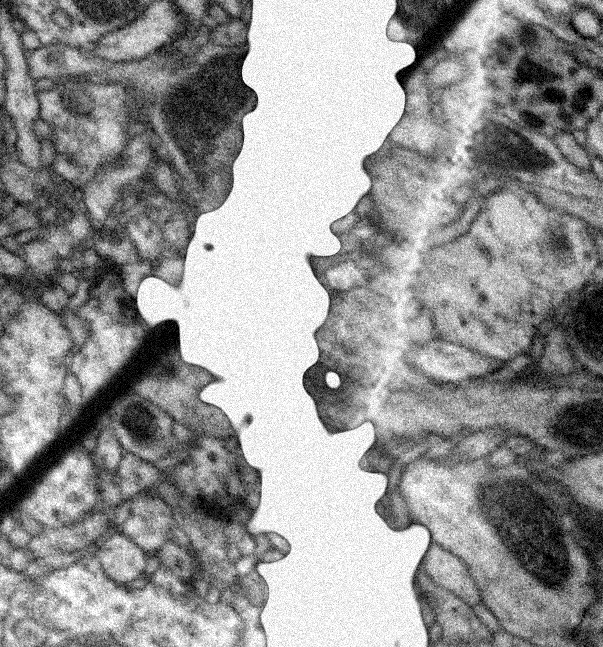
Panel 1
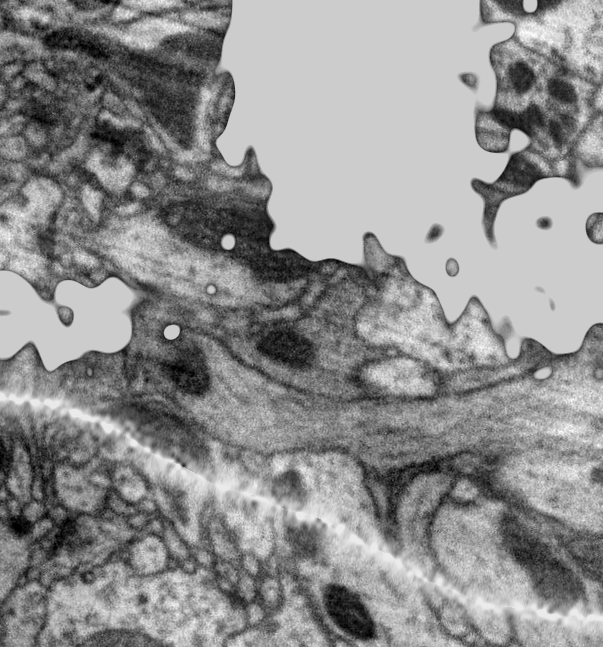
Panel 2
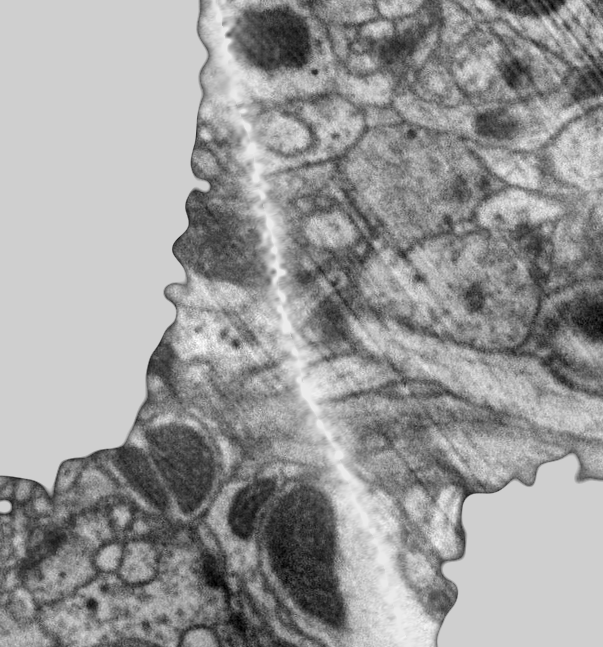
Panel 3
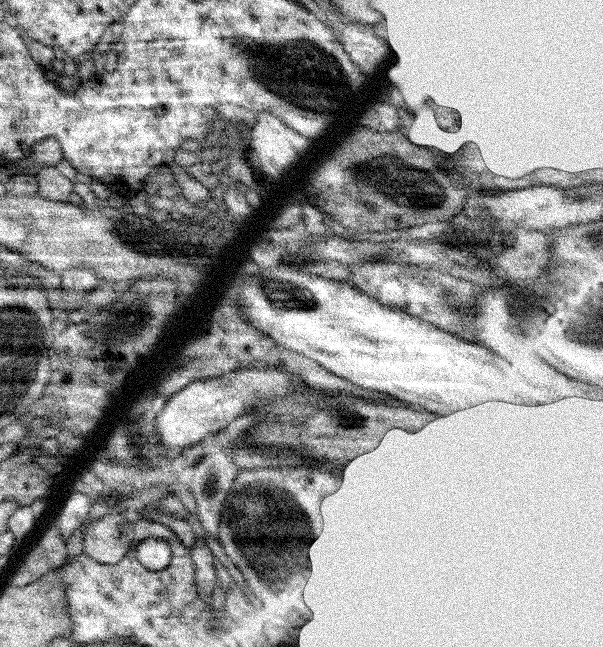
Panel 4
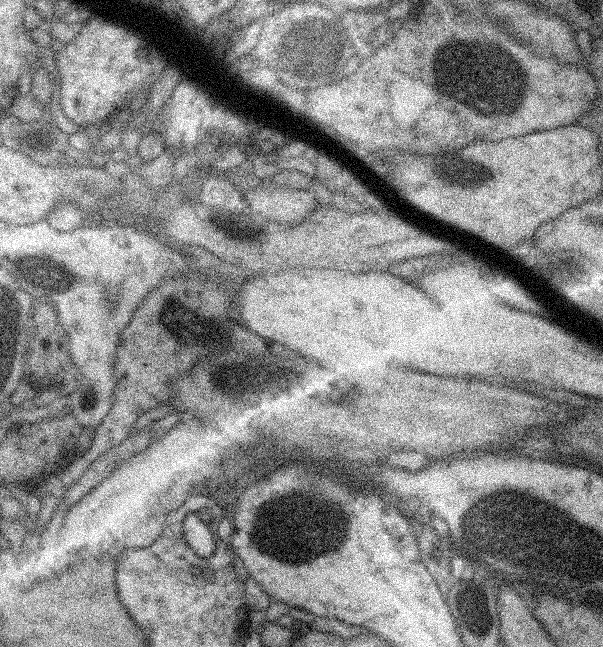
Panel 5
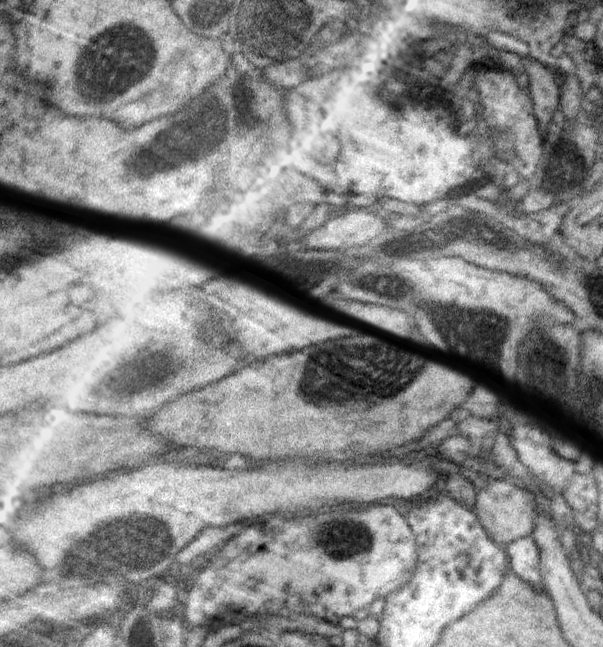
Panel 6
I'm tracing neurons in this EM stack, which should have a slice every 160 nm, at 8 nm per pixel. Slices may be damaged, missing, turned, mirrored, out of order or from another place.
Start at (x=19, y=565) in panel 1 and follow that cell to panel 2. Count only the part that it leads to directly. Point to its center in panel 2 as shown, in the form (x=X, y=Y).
(x=87, y=540)

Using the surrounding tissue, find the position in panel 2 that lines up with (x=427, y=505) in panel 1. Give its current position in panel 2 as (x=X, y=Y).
(x=423, y=521)

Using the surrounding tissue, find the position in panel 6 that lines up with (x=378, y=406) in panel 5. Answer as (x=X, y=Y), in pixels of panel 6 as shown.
(x=250, y=413)

